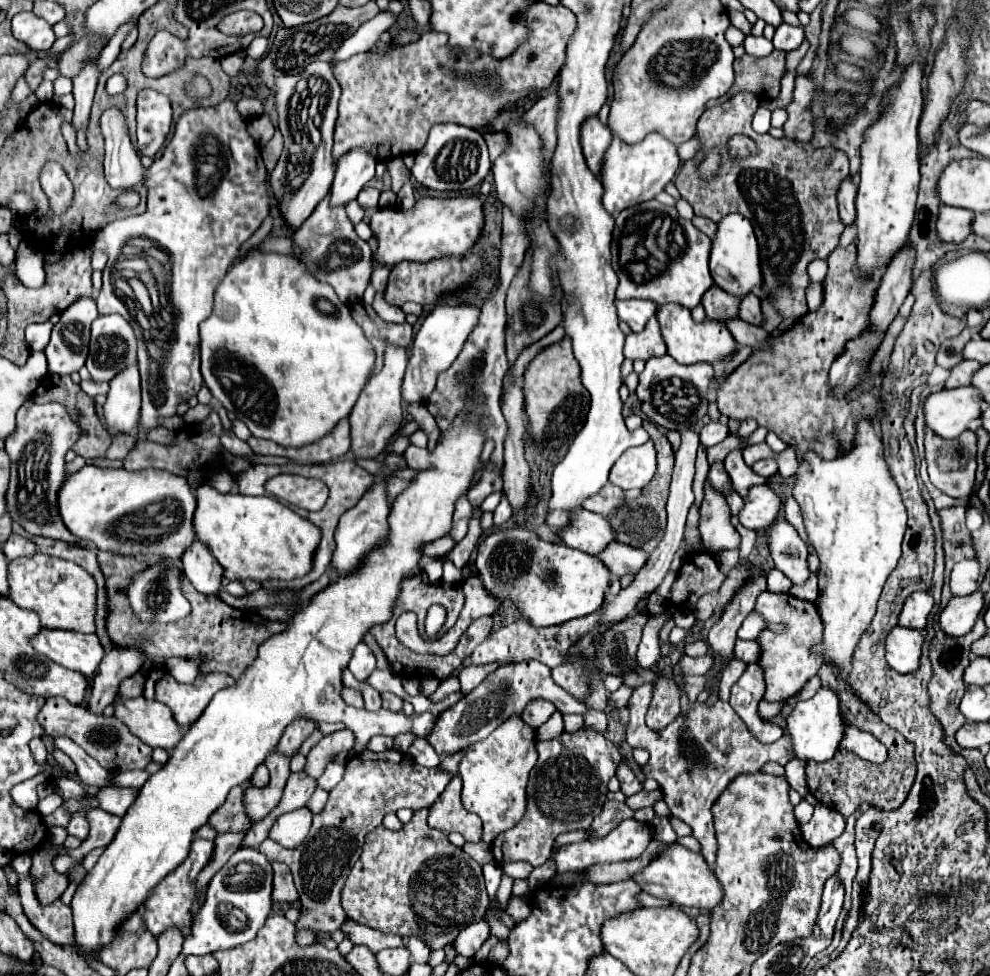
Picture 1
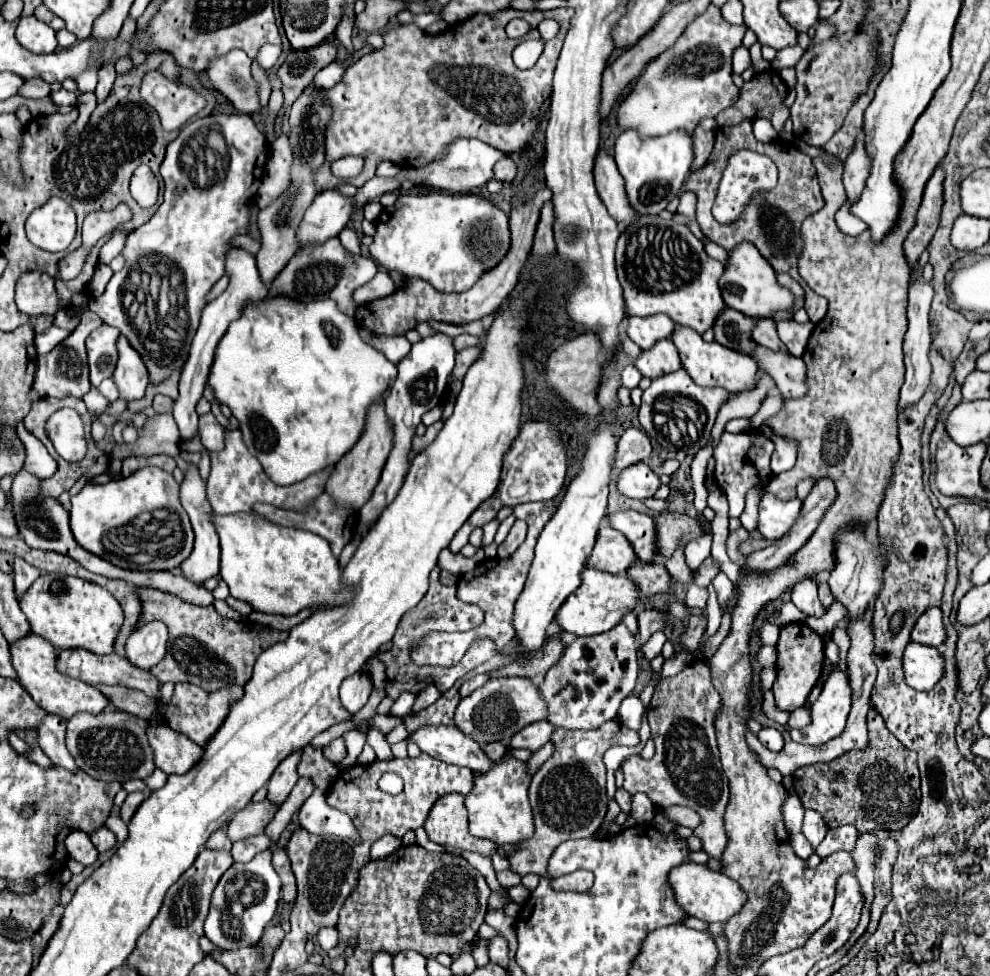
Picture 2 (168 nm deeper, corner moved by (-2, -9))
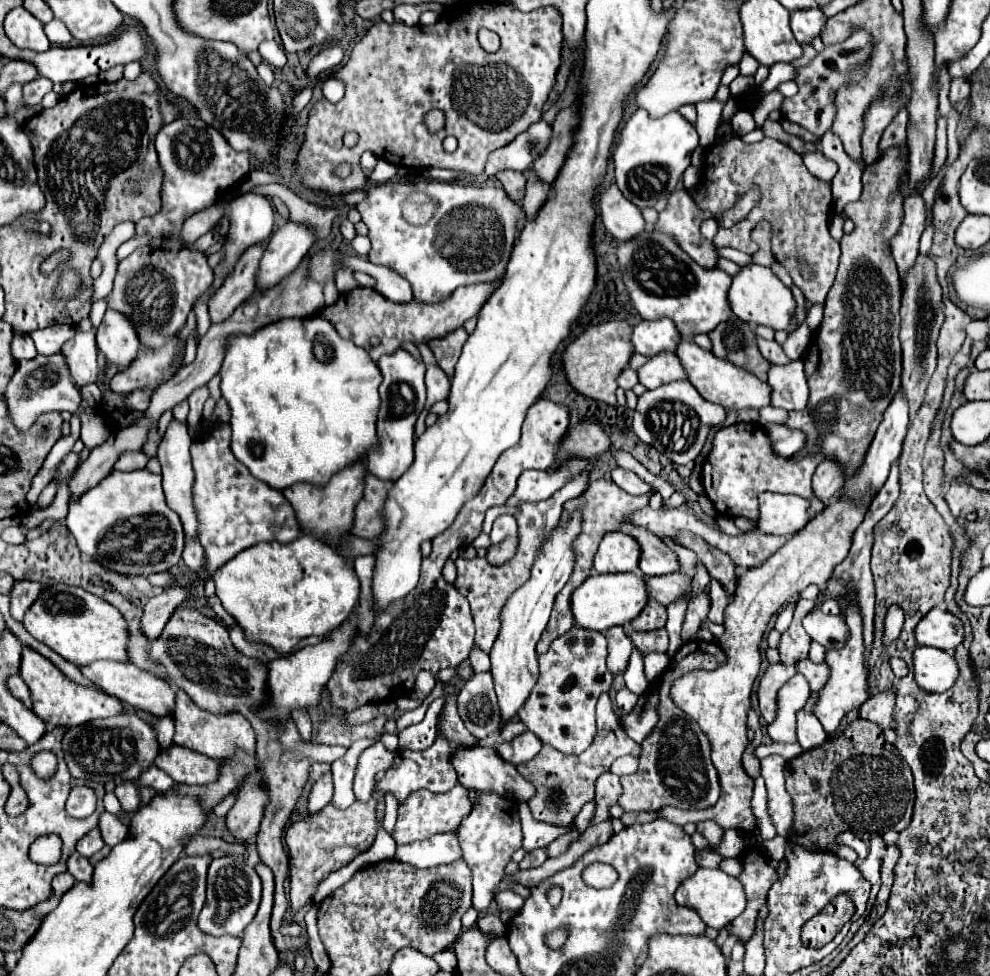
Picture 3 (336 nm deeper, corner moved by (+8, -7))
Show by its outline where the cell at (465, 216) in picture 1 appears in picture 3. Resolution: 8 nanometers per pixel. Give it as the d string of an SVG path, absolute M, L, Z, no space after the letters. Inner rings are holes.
M422 180L410 184L370 184L366 198L356 204L362 222L368 226L372 250L368 260L386 266L406 278L416 302L434 304L446 300L458 286L476 282L496 282L504 276L512 254L516 232L524 210L512 202L502 188L460 186L456 182ZM422 190L436 202L434 218L426 226L412 226L402 218L402 200L406 194Z

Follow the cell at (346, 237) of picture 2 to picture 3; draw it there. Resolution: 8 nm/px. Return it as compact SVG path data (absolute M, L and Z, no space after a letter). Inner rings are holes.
M338 270L338 274L336 274L336 286L338 286L338 292L342 292L342 290L354 290L360 284L354 280L352 270Z

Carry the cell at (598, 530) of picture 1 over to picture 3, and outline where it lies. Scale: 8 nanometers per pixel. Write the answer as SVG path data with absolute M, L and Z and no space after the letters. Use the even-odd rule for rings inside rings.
M610 532L602 538L594 556L594 570L598 574L636 572L640 562L640 544L622 532Z

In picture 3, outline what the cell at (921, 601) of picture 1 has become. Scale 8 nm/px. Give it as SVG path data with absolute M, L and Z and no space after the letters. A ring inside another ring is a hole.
M934 608L916 626L916 640L922 646L934 646L946 652L954 652L964 642L964 624L944 608Z

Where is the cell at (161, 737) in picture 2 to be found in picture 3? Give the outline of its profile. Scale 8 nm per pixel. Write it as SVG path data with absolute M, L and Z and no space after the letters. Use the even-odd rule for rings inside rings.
M180 746L162 750L154 764L170 774L176 784L186 786L212 784L218 780L222 768L222 762L214 762L202 754L194 754L192 750L182 750Z

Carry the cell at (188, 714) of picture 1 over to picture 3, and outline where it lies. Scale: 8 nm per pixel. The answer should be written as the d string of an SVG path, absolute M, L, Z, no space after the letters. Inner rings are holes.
M178 690L176 700L176 712L174 712L174 744L194 750L198 754L204 754L214 760L230 762L236 756L236 750L244 750L246 754L256 754L256 734L250 726L250 722L242 714L228 714L228 716L216 716L202 708L198 708L182 690Z

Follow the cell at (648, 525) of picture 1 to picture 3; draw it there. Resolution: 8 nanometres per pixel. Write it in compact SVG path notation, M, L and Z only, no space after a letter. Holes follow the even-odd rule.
M682 534L682 538L676 538L676 540L698 554L700 562L706 566L710 576L724 586L728 596L732 596L736 592L736 572L734 572L736 564L724 552L708 546L706 542L702 542L702 538L698 538L694 534Z

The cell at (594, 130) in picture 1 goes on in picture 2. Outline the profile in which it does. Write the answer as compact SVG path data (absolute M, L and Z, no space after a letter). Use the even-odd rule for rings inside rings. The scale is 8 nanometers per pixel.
M600 150L596 156L594 180L596 180L596 190L602 202L606 204L610 216L620 224L632 224L632 220L636 220L636 212L628 208L628 200L624 196L624 182L620 180L616 162L604 150Z

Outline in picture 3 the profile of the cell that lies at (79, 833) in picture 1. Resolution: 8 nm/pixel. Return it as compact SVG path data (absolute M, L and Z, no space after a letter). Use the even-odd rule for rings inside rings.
M78 852L68 858L68 872L70 872L78 882L90 884L90 882L92 882L92 870L94 870L94 866L88 862L88 858L80 856Z

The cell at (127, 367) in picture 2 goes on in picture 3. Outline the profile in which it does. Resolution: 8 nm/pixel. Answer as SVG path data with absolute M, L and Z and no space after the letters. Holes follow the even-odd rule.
M112 308L106 310L96 330L96 342L106 356L106 362L114 362L118 370L130 366L132 358L136 358L140 348L140 338L132 320Z

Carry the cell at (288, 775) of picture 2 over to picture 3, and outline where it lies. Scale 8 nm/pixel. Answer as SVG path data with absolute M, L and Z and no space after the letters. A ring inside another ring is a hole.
M246 782L246 790L238 794L236 804L226 814L226 828L238 840L250 840L258 834L258 822L262 820L262 802L266 802L266 794L262 794L262 786L258 782Z

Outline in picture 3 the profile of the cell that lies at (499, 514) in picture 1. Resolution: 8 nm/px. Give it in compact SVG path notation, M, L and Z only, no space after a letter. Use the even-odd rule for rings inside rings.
M500 516L496 522L494 522L494 528L490 532L490 538L492 538L492 544L500 544L504 538L508 536L518 536L518 526L516 526L516 520L510 518L510 516Z

